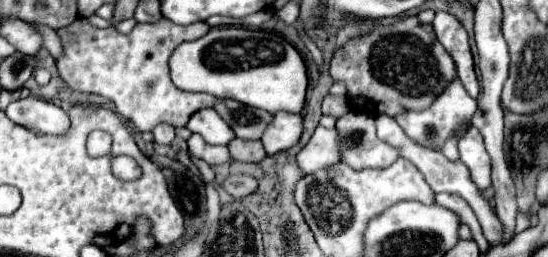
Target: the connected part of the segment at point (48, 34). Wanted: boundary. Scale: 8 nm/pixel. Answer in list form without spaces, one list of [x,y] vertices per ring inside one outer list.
[[[37,25],[37,29],[43,33],[43,47],[45,47],[55,59],[59,59],[59,55],[63,53],[63,45],[61,45],[61,41],[57,39],[57,33],[55,33],[53,29],[41,27],[41,25]]]

